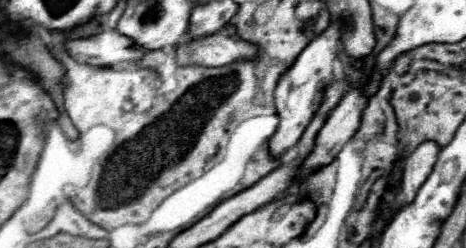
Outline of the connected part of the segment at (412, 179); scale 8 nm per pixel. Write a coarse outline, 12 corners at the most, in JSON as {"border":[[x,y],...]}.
{"border":[[422,142],[402,170],[402,192],[410,204],[430,176],[440,146]]}

